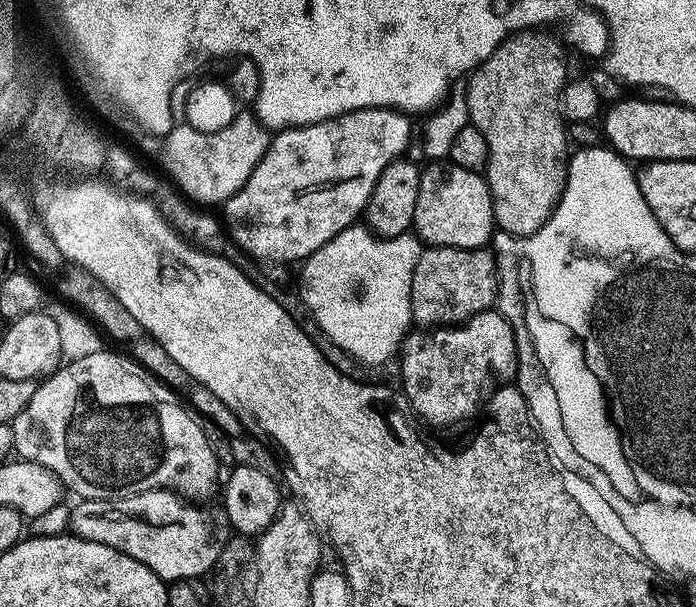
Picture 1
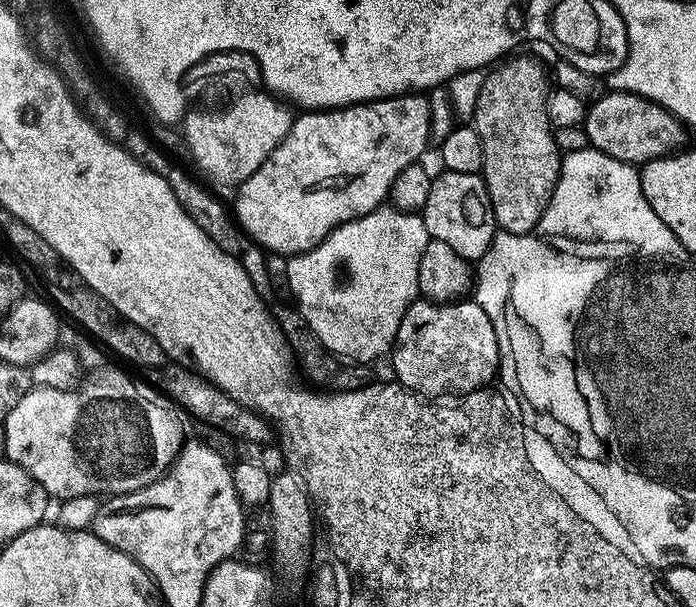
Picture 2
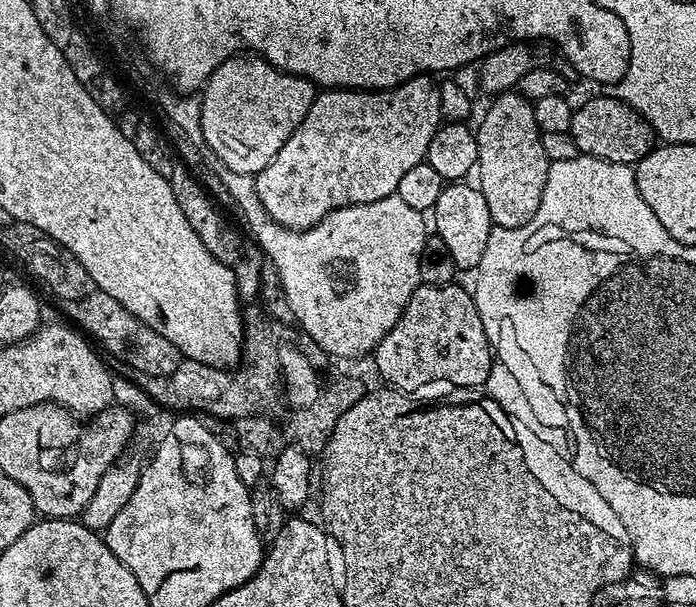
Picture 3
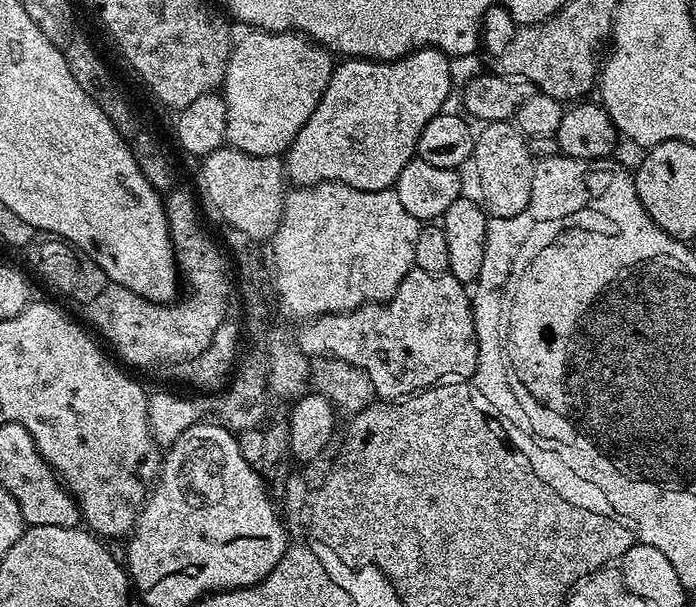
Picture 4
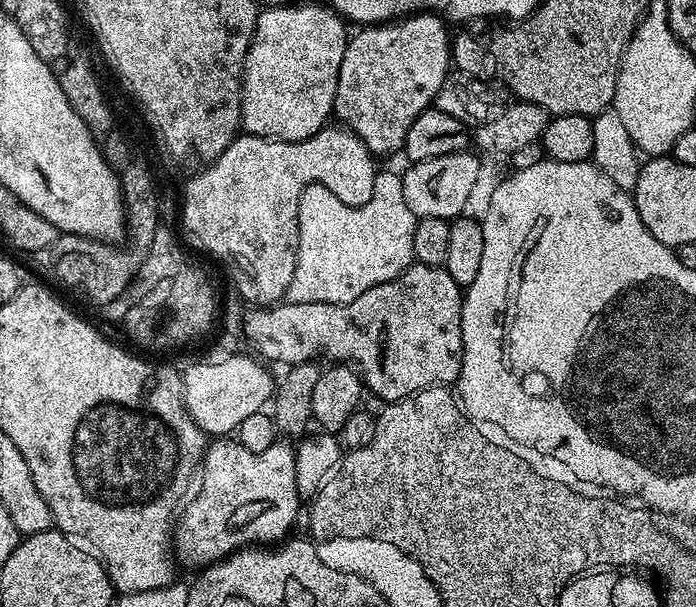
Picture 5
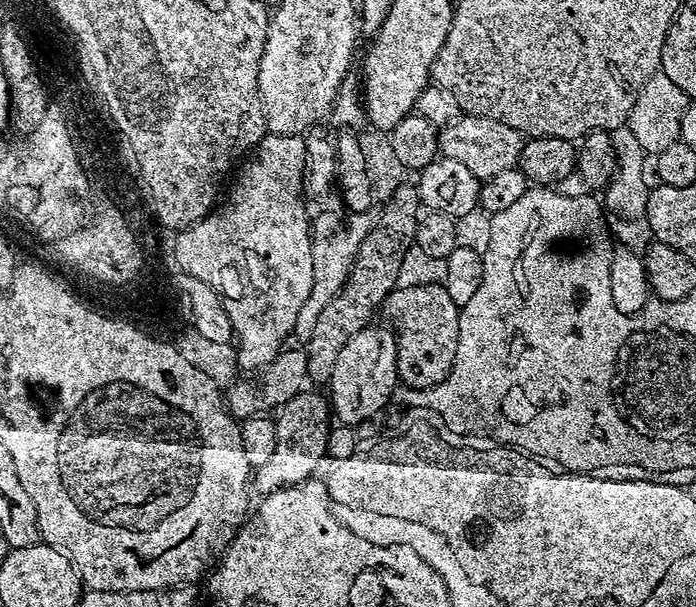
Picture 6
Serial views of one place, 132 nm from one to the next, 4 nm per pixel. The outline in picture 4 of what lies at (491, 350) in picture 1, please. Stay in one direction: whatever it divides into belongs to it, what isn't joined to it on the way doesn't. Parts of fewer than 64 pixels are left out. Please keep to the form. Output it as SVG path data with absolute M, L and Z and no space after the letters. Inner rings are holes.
M413 266L390 299L379 304L363 304L361 308L352 308L349 312L331 312L329 316L317 316L301 324L304 325L295 335L307 356L332 357L360 367L370 376L375 395L384 402L407 398L436 377L469 377L476 374L478 342L472 298L466 285L448 272L426 274L426 270Z

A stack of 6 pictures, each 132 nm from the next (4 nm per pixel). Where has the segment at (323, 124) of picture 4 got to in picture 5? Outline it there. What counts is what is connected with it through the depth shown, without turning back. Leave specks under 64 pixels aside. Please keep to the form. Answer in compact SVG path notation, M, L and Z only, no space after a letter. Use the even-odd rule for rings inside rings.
M425 10L386 24L364 26L349 35L338 76L334 116L335 119L348 120L347 127L368 147L373 157L399 153L410 126L414 126L414 118L433 107L453 63L453 41L448 36L447 27L443 16Z

